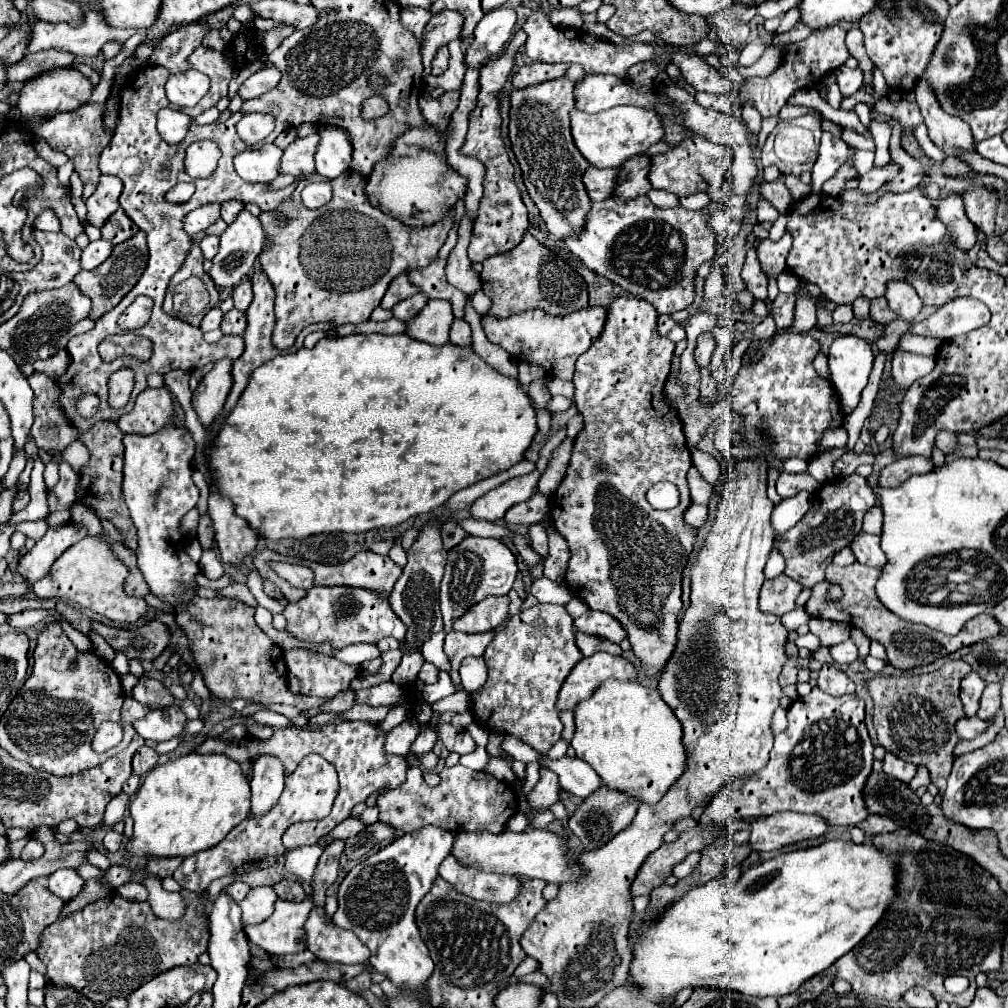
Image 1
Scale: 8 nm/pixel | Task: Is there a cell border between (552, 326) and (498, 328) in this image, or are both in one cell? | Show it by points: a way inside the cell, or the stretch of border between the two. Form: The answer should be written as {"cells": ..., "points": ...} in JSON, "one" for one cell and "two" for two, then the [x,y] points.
{"cells":"one","points":[[525,330]]}

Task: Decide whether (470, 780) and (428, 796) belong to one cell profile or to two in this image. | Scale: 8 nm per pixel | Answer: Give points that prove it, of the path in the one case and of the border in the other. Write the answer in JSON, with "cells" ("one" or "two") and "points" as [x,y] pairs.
{"cells":"one","points":[[439,805]]}

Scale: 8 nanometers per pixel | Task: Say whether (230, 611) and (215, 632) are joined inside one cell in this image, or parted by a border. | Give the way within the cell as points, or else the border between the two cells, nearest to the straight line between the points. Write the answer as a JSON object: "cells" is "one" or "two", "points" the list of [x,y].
{"cells":"one","points":[[220,620]]}

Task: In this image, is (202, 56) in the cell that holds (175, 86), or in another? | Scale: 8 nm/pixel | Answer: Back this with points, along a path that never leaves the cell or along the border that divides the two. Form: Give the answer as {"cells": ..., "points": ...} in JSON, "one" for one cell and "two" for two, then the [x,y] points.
{"cells":"two","points":[[182,109],[194,107],[209,92],[209,89],[211,87],[211,79],[209,79],[209,76],[192,68]]}

